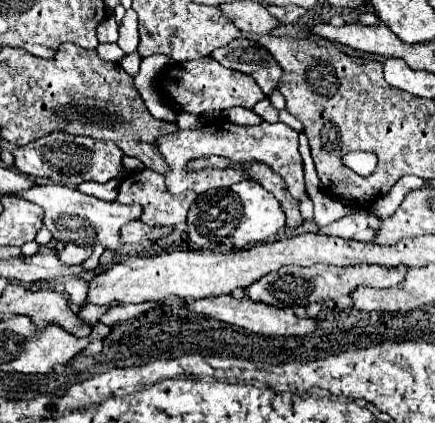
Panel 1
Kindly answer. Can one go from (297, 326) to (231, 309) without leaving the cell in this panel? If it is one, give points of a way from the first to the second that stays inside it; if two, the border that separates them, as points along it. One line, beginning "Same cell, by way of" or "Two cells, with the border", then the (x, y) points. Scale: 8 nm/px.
Same cell, by way of (264, 316)

